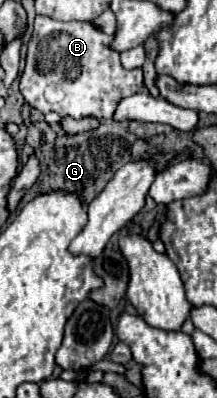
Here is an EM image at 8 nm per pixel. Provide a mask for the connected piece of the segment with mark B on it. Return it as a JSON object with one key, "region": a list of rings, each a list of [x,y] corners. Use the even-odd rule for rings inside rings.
{"region":[[[37,18],[35,32],[29,40],[27,66],[21,74],[19,88],[25,102],[31,108],[47,112],[57,112],[59,116],[73,116],[75,120],[85,116],[95,118],[113,118],[117,104],[137,94],[143,86],[143,70],[125,70],[119,62],[119,54],[109,50],[113,36],[103,34],[91,22],[71,20],[57,22],[53,18]],[[45,38],[45,56],[39,56],[39,42]]]}

